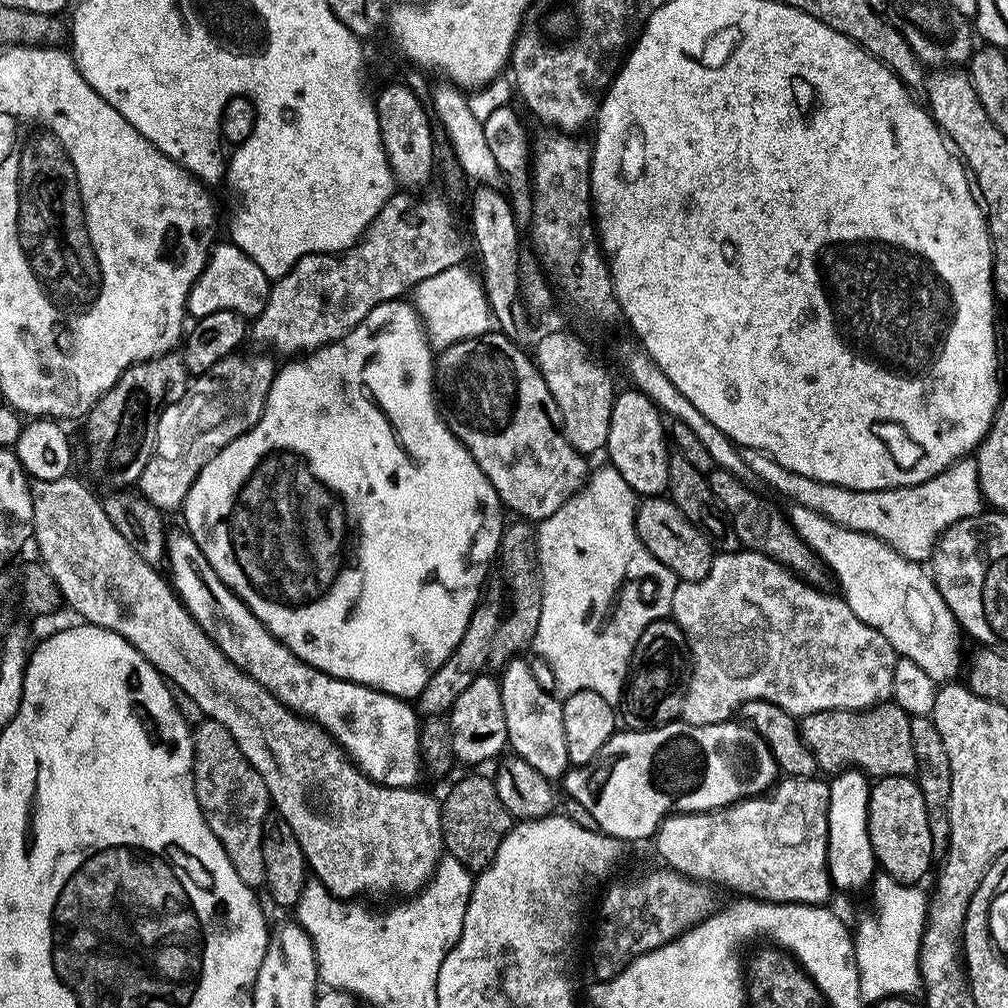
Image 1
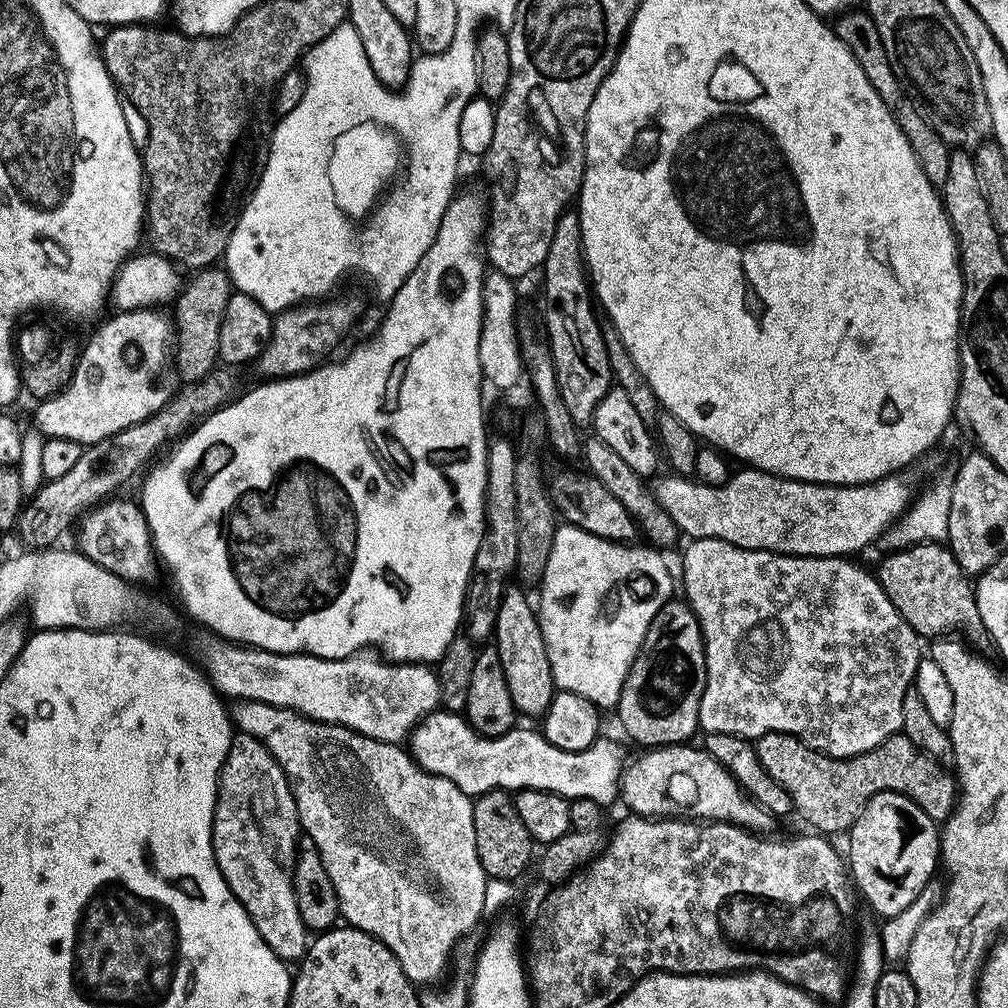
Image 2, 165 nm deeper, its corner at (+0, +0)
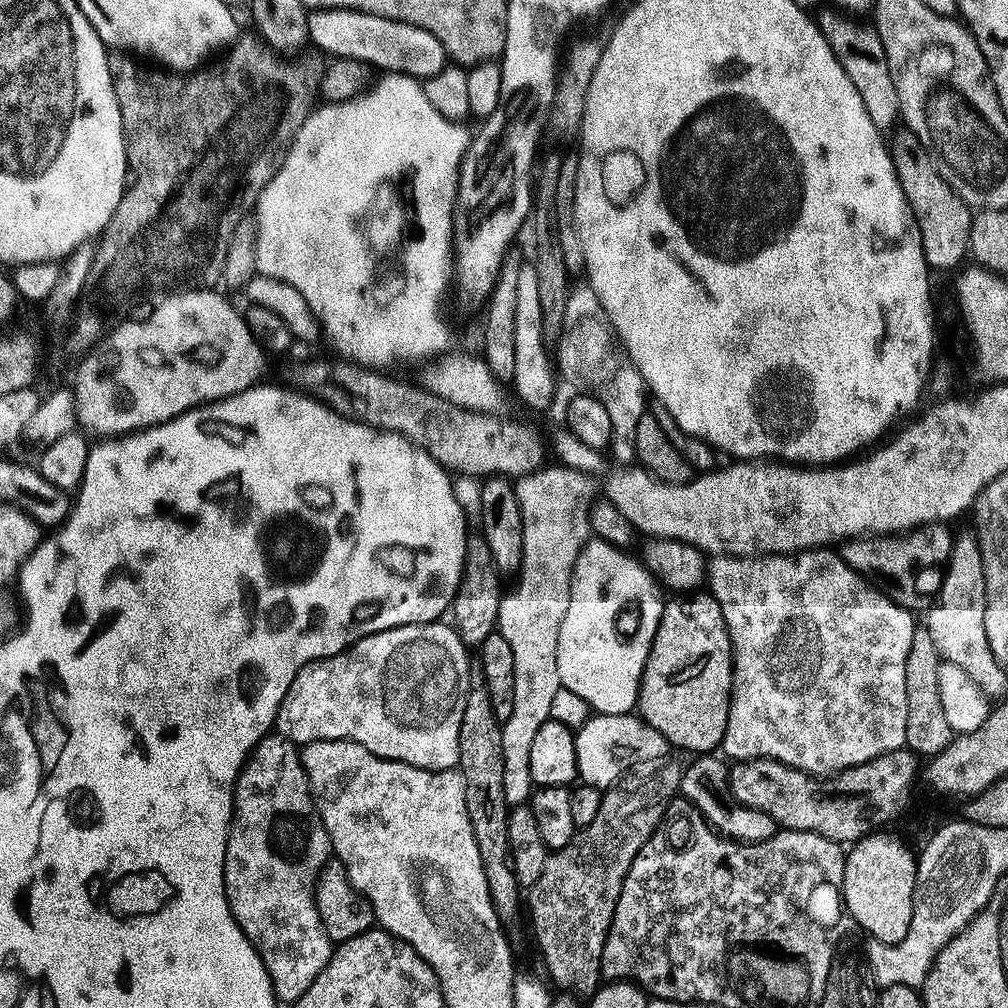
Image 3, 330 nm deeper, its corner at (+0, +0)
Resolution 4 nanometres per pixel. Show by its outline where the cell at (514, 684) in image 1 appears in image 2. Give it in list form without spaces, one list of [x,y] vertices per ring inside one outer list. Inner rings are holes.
[[[520,586],[509,587],[501,603],[494,635],[494,651],[506,670],[506,686],[510,686],[510,698],[521,717],[548,715],[552,699],[558,691],[552,673],[546,638],[540,629],[540,618],[535,607],[528,605],[529,593]]]

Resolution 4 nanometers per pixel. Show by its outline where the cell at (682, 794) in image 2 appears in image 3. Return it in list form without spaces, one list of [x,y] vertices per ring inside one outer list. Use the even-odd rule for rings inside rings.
[[[639,715],[591,717],[593,720],[576,732],[576,754],[580,767],[579,779],[590,787],[607,790],[617,783],[616,756],[637,756],[640,760],[660,760],[670,752],[670,745]]]

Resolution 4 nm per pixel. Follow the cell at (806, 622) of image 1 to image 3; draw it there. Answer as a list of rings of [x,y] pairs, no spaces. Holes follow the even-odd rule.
[[[832,550],[797,552],[795,556],[717,556],[708,569],[707,587],[718,606],[722,606],[722,614],[732,639],[732,709],[722,745],[722,752],[729,756],[729,761],[777,760],[808,776],[831,778],[885,756],[887,752],[899,752],[905,747],[906,658],[910,658],[910,646],[914,646],[914,634],[918,627],[918,621],[912,617],[915,615],[909,609],[898,606],[879,588],[850,570],[844,559]]]

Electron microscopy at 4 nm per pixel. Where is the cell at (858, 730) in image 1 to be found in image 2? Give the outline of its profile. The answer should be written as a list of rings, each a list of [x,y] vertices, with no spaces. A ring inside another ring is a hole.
[[[766,734],[754,745],[766,774],[793,799],[795,811],[812,827],[809,829],[820,834],[851,832],[866,804],[884,791],[894,791],[912,799],[937,822],[947,822],[956,810],[957,781],[944,780],[945,765],[931,760],[903,734],[891,736],[882,746],[849,760],[823,756],[790,734]]]

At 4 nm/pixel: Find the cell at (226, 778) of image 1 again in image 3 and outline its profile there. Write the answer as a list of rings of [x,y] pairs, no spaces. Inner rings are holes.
[[[269,734],[252,751],[236,783],[236,815],[232,818],[232,833],[226,850],[224,885],[228,887],[230,910],[262,958],[281,1005],[296,1005],[302,994],[314,986],[318,974],[326,970],[332,957],[334,945],[326,934],[316,905],[316,883],[333,856],[330,834],[316,809],[301,749],[284,736]]]

